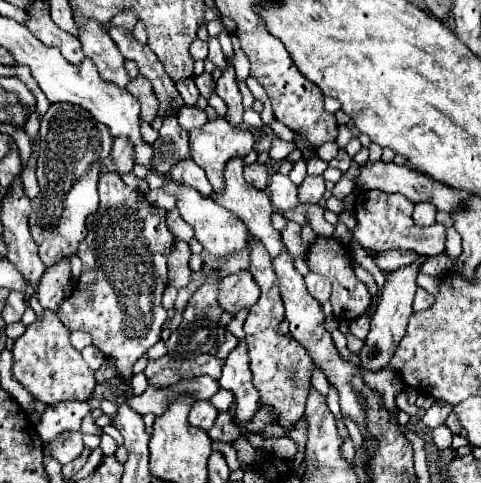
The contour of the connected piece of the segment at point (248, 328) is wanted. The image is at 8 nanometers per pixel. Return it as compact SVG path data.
M251 233L247 235L247 243L249 243L249 271L261 289L261 297L251 307L247 321L243 325L245 339L249 345L249 357L251 357L253 385L259 391L259 397L261 397L259 401L279 413L277 423L283 429L289 429L305 413L309 381L315 365L313 365L313 359L307 355L307 351L293 337L279 333L279 323L285 319L285 309L279 295L279 283L271 265L271 257L267 249L263 249L263 243L255 239Z

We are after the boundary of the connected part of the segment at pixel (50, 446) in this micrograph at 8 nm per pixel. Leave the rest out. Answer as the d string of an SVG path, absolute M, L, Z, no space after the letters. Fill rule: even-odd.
M69 433L67 439L61 439L61 435L55 441L43 443L45 449L45 457L53 457L57 459L61 465L73 461L75 457L81 455L83 451L83 441L81 441L83 433Z

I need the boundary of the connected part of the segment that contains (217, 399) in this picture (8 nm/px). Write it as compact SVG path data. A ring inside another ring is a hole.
M219 389L211 399L209 403L221 413L221 411L227 411L229 405L233 403L233 393L227 393L227 389Z

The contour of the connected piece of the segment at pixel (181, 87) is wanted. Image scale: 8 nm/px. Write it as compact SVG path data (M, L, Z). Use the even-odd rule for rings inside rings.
M183 79L183 81L177 81L177 91L179 95L183 97L185 105L187 107L195 107L197 105L197 99L199 99L199 91L193 83L193 79Z

